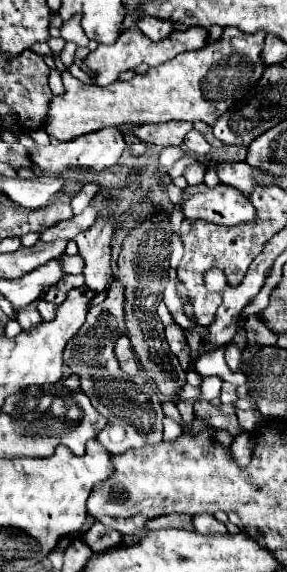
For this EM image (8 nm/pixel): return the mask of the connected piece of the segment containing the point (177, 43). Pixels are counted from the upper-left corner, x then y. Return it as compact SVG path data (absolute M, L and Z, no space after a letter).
M129 27L129 29L125 29L121 33L117 43L113 43L113 45L99 45L93 53L89 53L89 57L85 59L85 65L91 67L93 71L97 71L97 75L93 77L97 85L109 85L109 83L113 83L119 77L121 71L135 69L141 63L147 63L149 67L157 67L157 65L173 59L179 53L203 49L207 45L207 41L209 41L209 31L207 29L197 29L197 27L187 29L187 31L171 31L171 35L167 39L161 39L157 43L153 43L147 37L143 37L143 33L137 27Z

